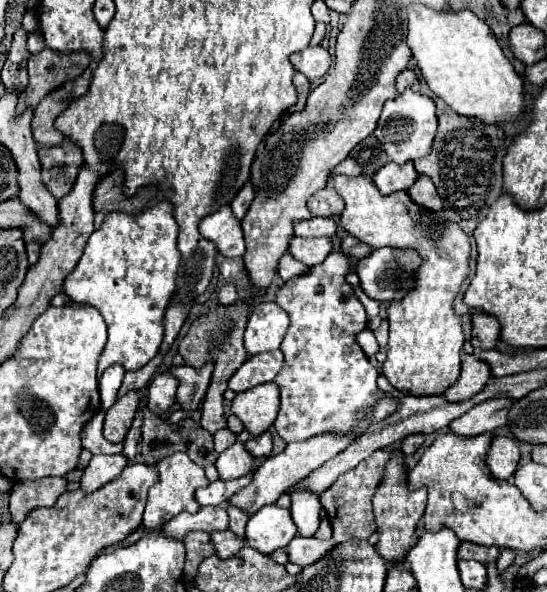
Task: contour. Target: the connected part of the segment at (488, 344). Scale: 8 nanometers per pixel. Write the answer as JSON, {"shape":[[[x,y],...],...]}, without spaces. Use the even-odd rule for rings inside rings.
{"shape":[[[471,311],[473,317],[473,333],[471,333],[471,345],[475,349],[493,349],[499,341],[499,321],[493,315],[487,315],[483,311]]]}

